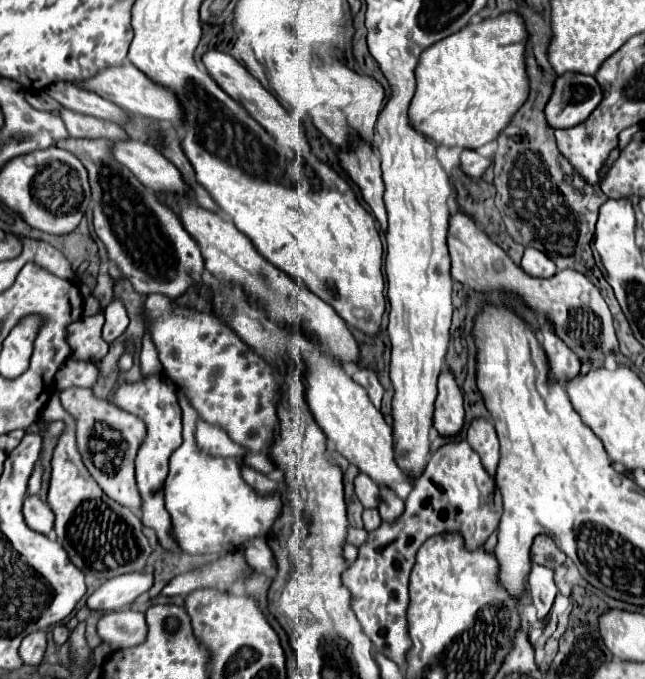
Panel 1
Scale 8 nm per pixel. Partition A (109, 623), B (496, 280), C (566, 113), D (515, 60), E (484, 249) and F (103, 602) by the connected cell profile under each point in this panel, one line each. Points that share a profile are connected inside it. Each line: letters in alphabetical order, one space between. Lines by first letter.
A
B E
C
D
F

